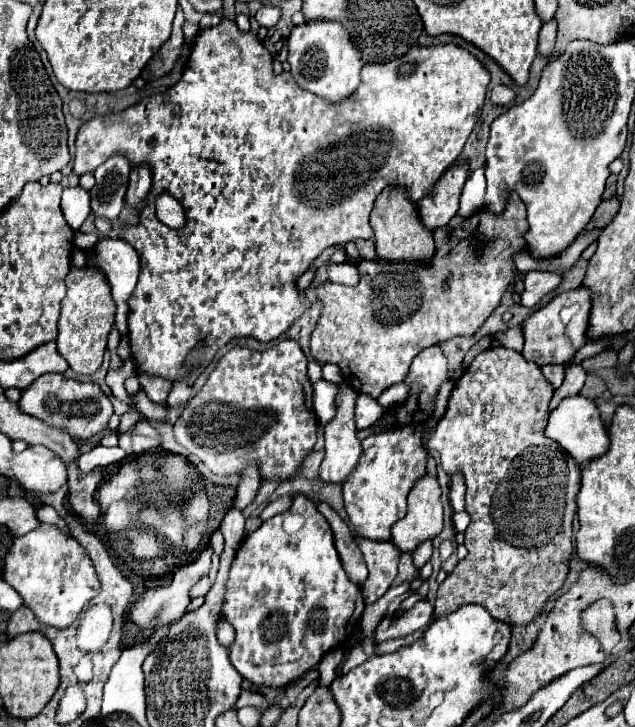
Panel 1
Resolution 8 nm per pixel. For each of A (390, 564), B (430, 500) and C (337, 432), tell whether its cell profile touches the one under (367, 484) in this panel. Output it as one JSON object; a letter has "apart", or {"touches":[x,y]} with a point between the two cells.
{"A":{"touches":[373,540]},"B":{"touches":[407,506]},"C":{"touches":[356,462]}}

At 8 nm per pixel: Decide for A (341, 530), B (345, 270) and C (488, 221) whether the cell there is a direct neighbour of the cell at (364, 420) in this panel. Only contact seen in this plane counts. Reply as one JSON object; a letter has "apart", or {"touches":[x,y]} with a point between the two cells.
{"A":"apart","B":"apart","C":{"touches":[368,395]}}

